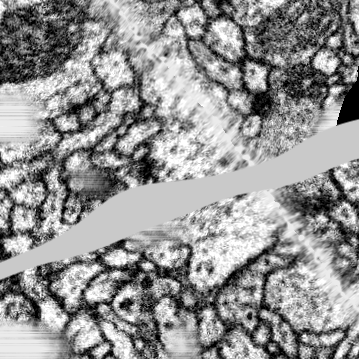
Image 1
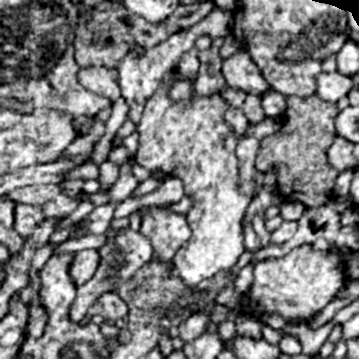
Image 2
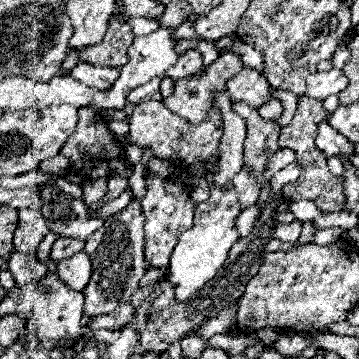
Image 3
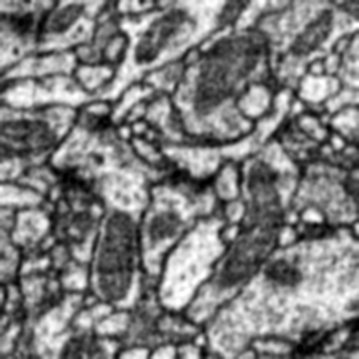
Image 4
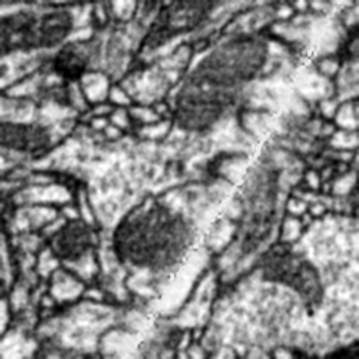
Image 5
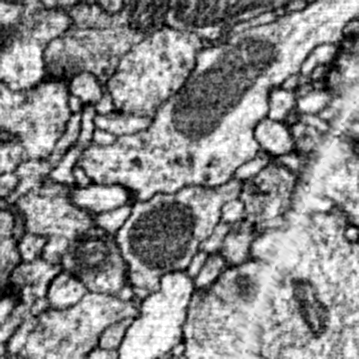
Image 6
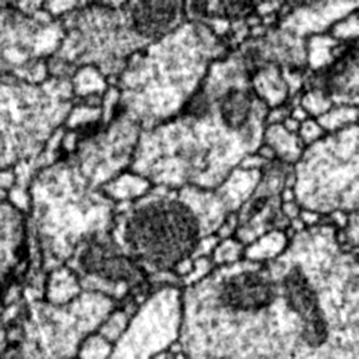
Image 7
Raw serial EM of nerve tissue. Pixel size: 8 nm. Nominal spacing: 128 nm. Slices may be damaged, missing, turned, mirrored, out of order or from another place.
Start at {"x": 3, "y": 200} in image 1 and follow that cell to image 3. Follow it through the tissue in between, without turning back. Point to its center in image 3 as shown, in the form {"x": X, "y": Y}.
{"x": 19, "y": 265}

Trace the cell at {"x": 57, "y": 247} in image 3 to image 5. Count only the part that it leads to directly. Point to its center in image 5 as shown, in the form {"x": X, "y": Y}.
{"x": 47, "y": 262}

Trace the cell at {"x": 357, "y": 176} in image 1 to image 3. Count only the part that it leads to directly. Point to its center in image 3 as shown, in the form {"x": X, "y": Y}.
{"x": 329, "y": 141}

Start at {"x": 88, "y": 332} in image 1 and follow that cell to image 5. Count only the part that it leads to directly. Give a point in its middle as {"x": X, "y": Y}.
{"x": 236, "y": 73}

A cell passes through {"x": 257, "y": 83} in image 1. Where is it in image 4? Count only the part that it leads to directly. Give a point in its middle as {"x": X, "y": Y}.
{"x": 199, "y": 163}

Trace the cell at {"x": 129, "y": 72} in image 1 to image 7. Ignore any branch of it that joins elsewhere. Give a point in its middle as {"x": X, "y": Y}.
{"x": 88, "y": 81}

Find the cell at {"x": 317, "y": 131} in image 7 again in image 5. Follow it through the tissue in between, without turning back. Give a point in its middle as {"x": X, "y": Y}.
{"x": 342, "y": 140}

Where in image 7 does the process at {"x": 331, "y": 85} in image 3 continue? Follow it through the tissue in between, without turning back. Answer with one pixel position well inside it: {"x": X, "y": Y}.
{"x": 317, "y": 101}

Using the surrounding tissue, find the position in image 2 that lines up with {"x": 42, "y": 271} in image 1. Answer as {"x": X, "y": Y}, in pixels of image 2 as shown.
{"x": 34, "y": 258}

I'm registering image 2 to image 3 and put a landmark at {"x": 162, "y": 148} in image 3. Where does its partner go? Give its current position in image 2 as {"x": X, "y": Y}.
{"x": 165, "y": 149}

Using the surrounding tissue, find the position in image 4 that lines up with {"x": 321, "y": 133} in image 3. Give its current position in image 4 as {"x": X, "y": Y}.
{"x": 321, "y": 133}

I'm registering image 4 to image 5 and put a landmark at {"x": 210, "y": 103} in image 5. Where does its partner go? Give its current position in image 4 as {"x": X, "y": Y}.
{"x": 216, "y": 99}

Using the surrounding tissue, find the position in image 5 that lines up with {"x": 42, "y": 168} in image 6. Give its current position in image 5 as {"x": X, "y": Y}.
{"x": 40, "y": 164}

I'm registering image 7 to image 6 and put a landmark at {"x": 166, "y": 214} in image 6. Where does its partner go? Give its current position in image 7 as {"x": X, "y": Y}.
{"x": 165, "y": 209}

